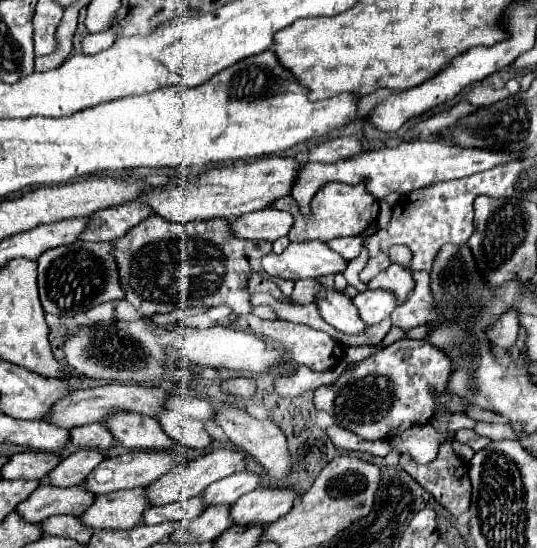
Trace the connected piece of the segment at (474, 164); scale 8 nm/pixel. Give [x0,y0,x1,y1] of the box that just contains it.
[292,141,520,215]

